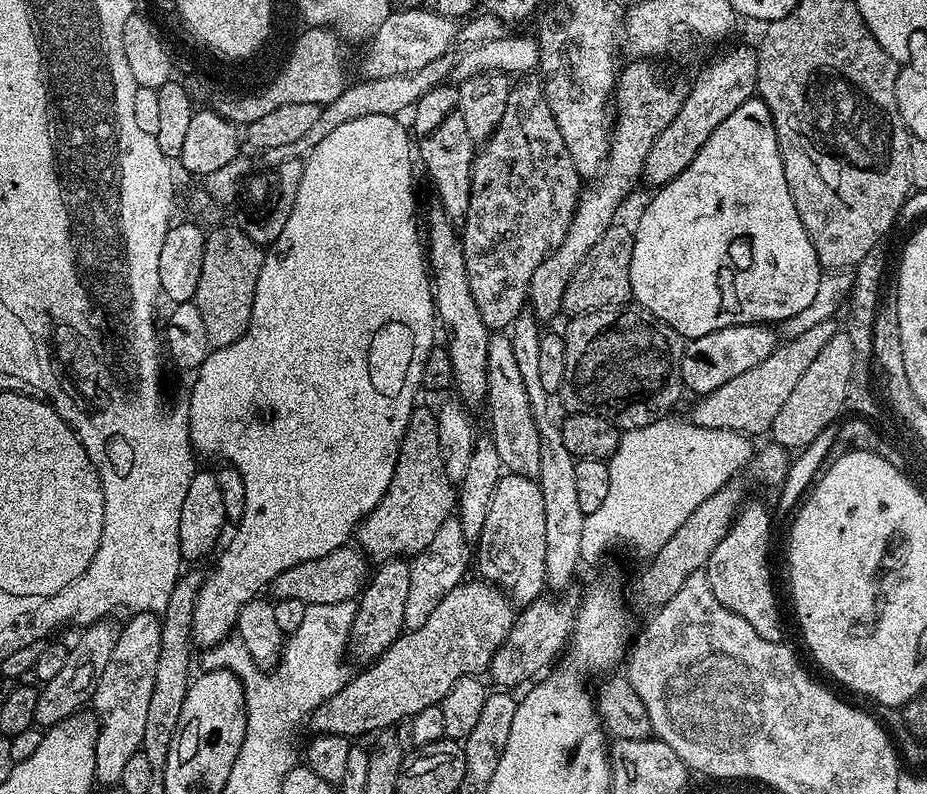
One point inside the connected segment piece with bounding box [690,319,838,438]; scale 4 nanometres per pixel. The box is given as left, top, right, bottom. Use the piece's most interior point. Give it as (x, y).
(748, 404)

